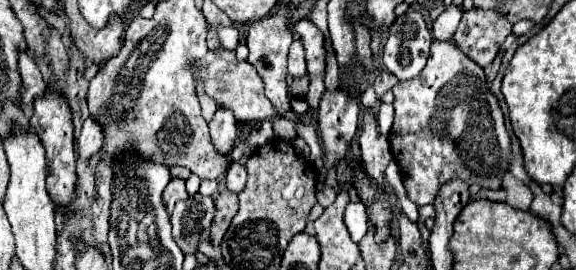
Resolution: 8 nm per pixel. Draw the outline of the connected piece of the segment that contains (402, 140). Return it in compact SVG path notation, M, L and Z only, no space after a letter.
M434 41L426 67L418 77L408 81L398 81L392 89L394 93L394 125L390 131L390 147L396 163L402 167L402 181L408 197L418 205L434 203L440 187L452 179L476 183L480 189L500 189L502 175L510 167L510 135L504 127L502 109L494 93L486 85L484 69L470 61L460 49L450 41Z

